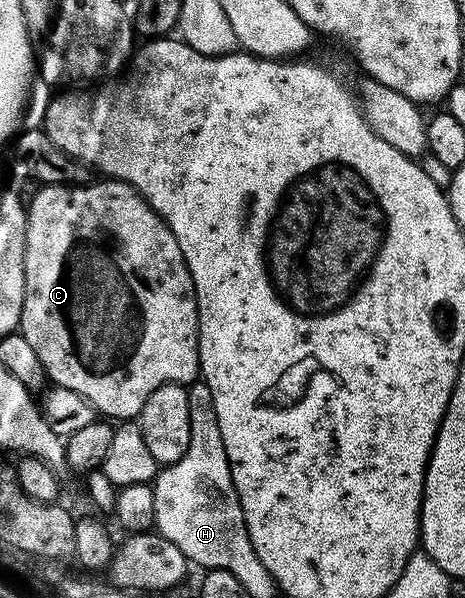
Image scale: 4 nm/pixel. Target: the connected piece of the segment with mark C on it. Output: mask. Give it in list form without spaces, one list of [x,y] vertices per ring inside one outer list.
[[[99,179],[91,183],[75,185],[40,185],[33,195],[32,202],[26,205],[28,222],[26,223],[26,239],[24,240],[24,298],[22,299],[22,315],[18,326],[19,333],[26,343],[34,347],[34,355],[42,363],[47,380],[53,386],[69,388],[77,392],[93,406],[97,414],[105,418],[136,419],[142,411],[142,403],[158,391],[163,385],[189,386],[200,377],[200,348],[198,347],[198,303],[194,291],[194,279],[190,275],[190,267],[186,267],[186,259],[182,255],[182,247],[178,247],[178,239],[174,239],[174,231],[148,206],[143,195],[126,181],[115,179]]]

